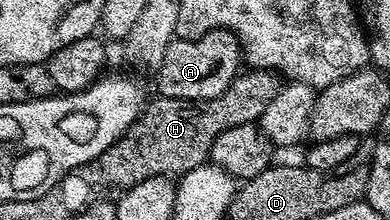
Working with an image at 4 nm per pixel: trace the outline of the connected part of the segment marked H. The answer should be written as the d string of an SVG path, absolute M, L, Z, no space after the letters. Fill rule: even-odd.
M249 69L238 74L233 84L223 93L219 93L219 97L210 99L154 98L154 103L152 100L142 110L141 117L133 124L147 127L151 131L155 125L155 165L145 163L145 165L133 167L133 159L125 159L125 139L129 139L129 135L124 132L97 158L66 174L64 182L66 184L81 183L85 189L84 202L90 204L102 200L105 196L122 195L127 189L134 188L136 184L147 180L148 177L185 175L189 170L207 163L209 150L221 133L237 125L256 124L267 109L267 105L271 105L278 90L279 79L274 72Z

